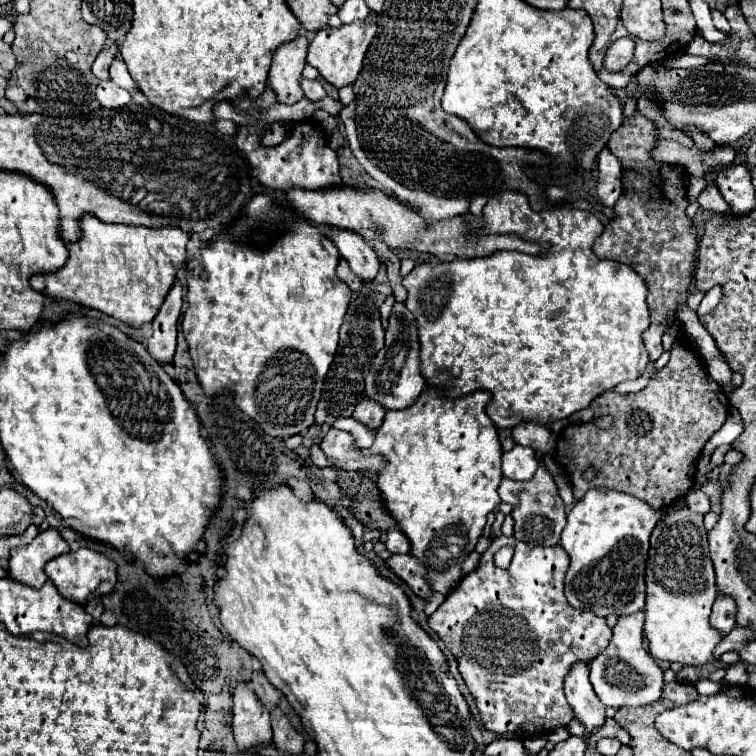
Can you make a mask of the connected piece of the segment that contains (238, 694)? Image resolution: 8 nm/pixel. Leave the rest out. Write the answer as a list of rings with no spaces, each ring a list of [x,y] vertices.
[[[239,682],[233,692],[233,734],[241,750],[271,740],[269,710],[247,682]]]

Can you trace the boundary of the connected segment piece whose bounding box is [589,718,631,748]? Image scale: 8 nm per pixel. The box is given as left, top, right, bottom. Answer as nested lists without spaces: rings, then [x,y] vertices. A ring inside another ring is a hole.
[[[607,718],[601,726],[597,726],[597,728],[593,730],[591,740],[589,740],[589,746],[595,748],[601,738],[617,738],[621,744],[629,744],[629,742],[631,742],[631,736],[629,736],[613,718]]]

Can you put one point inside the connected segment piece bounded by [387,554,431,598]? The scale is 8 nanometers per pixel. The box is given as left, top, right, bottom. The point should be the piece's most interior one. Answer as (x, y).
(414, 573)

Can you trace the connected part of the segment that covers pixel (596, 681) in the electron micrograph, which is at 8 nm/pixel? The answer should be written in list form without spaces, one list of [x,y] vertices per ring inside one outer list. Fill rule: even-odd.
[[[643,612],[621,616],[613,628],[613,638],[609,646],[591,660],[591,684],[605,706],[645,706],[655,702],[663,692],[663,670],[657,666],[655,658],[649,656],[649,652],[643,648],[643,622]]]

